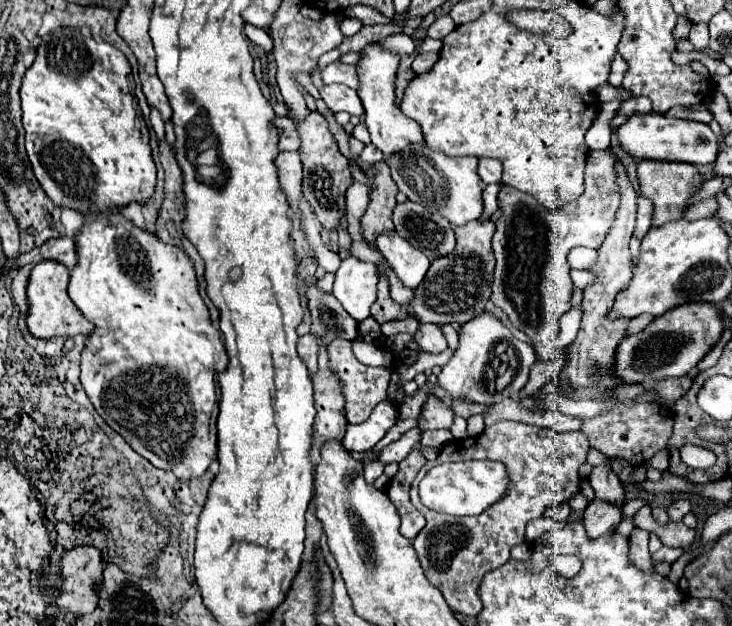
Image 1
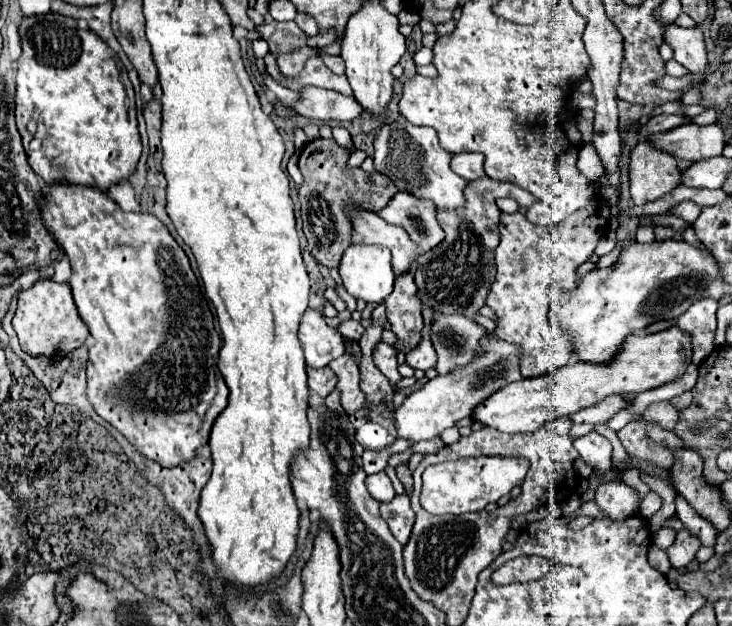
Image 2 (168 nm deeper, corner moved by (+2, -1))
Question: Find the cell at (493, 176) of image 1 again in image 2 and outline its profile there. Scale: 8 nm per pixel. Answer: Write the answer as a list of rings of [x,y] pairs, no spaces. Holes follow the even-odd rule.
[[[456,154],[454,156],[454,172],[462,174],[462,178],[466,178],[468,182],[472,180],[480,180],[486,176],[484,172],[484,158],[482,154]]]

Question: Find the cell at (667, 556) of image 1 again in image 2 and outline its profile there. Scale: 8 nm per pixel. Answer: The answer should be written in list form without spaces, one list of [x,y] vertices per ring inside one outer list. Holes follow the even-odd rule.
[[[680,530],[676,534],[674,544],[666,550],[666,554],[674,568],[684,568],[694,558],[698,546],[700,546],[700,540],[696,536],[692,536],[688,530]]]

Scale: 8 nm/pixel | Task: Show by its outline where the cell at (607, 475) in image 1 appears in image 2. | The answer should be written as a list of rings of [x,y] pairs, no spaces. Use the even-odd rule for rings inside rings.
[[[598,432],[576,438],[574,446],[580,452],[580,458],[594,468],[594,474],[604,476],[606,472],[612,470],[612,462],[610,462],[612,444],[604,436],[600,436]]]

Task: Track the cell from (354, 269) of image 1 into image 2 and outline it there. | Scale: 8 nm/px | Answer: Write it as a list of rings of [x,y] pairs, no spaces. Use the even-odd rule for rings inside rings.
[[[352,244],[344,252],[338,270],[344,288],[356,300],[378,304],[392,292],[394,272],[386,248]]]

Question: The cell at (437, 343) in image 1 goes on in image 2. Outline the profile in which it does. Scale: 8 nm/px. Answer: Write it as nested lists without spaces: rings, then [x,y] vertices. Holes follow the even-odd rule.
[[[422,338],[422,342],[410,350],[406,354],[406,362],[412,366],[412,368],[418,368],[418,370],[428,370],[428,368],[434,368],[436,366],[436,350],[434,350],[434,344],[430,338]]]

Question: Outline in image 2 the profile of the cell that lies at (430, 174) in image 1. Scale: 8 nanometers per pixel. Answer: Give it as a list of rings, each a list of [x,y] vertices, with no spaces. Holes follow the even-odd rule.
[[[398,116],[392,124],[378,130],[374,140],[374,166],[376,172],[388,176],[398,190],[408,192],[422,200],[432,200],[436,210],[456,210],[466,206],[464,188],[468,180],[458,176],[452,168],[452,154],[446,152],[436,136],[436,130],[426,126],[414,126]]]

